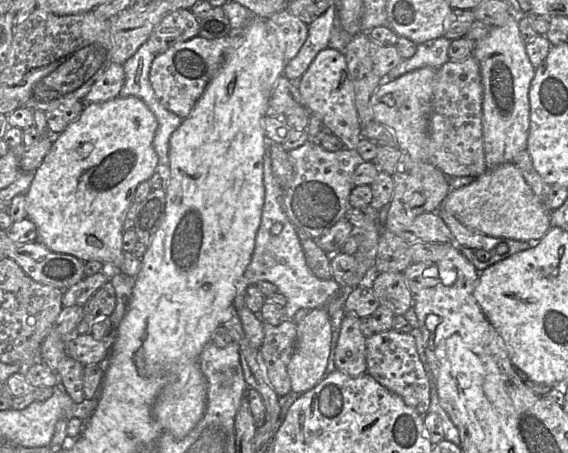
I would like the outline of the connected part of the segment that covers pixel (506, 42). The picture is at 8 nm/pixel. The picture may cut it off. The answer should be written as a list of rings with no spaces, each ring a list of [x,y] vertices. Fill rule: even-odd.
[[[518,18],[511,19],[502,26],[493,27],[490,33],[473,50],[481,73],[483,84],[482,124],[484,136],[484,153],[487,168],[493,168],[502,163],[513,162],[515,157],[527,149],[527,140],[530,124],[529,90],[536,69],[526,52],[526,43],[523,41]]]

